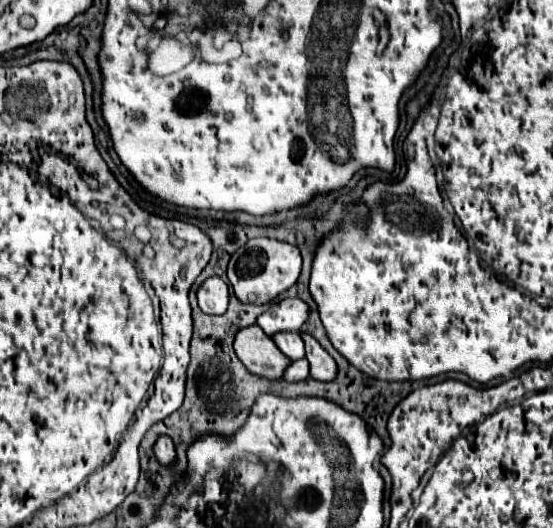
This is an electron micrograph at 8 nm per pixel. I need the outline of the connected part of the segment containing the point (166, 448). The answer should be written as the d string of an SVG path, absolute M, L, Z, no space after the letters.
M160 435L160 437L156 439L156 443L154 443L154 453L156 453L156 457L158 457L158 461L160 461L162 465L172 465L172 463L176 461L174 445L172 445L170 437L166 437L166 435Z

